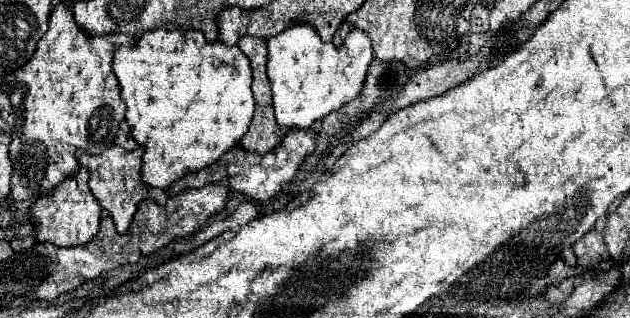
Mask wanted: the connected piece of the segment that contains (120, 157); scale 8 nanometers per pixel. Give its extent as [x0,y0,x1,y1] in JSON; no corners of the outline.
[78,145,148,233]

